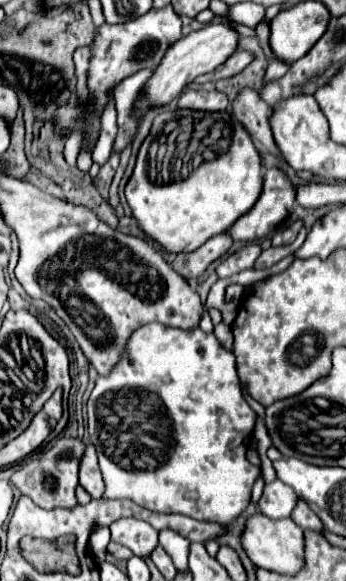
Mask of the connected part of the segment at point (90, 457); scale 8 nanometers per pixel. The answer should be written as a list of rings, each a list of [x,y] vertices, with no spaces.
[[[86,440],[86,448],[84,454],[80,458],[80,486],[88,492],[88,494],[102,494],[104,492],[104,480],[100,476],[100,468],[98,468],[98,460],[96,460],[96,452],[94,446]]]

